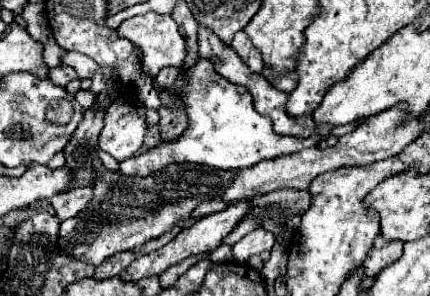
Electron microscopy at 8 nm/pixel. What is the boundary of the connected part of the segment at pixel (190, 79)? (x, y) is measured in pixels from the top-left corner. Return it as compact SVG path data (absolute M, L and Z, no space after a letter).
M197 60L187 72L181 72L175 80L175 88L185 96L187 118L189 126L177 140L163 140L157 146L149 148L147 152L139 152L123 162L119 162L119 172L125 176L149 176L157 174L169 164L207 164L219 170L231 168L249 168L263 158L275 158L281 154L293 154L297 150L317 146L323 138L313 134L309 138L295 138L295 136L281 136L275 134L271 120L261 116L253 108L251 94L223 76L215 72L209 60Z

